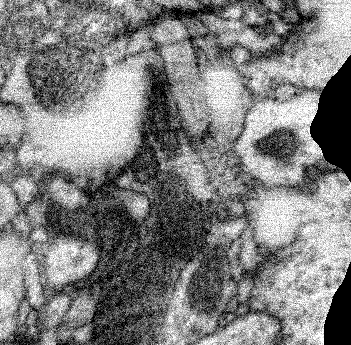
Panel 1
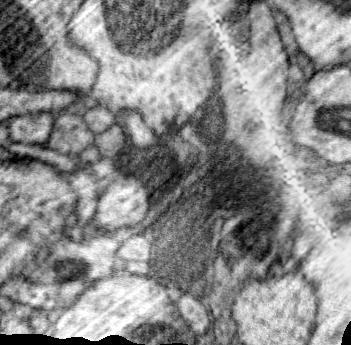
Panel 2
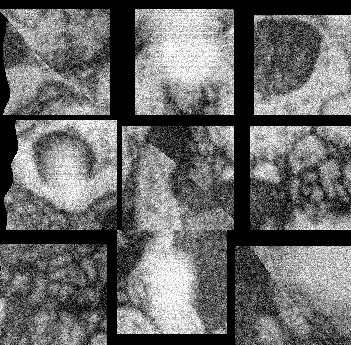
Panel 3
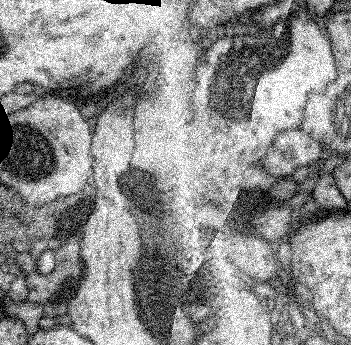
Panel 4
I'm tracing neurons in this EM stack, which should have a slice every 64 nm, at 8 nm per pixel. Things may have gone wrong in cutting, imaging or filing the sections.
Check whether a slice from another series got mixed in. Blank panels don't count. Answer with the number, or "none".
none

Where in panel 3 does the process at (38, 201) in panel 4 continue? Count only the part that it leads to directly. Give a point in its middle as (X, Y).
(83, 146)

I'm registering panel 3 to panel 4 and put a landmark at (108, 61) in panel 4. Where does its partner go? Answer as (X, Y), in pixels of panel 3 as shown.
(91, 34)

